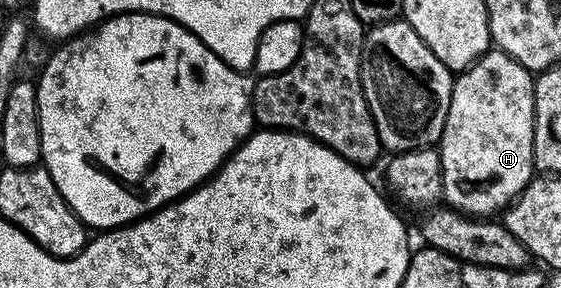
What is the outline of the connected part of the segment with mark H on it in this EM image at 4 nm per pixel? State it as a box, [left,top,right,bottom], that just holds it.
[439,52,534,218]

